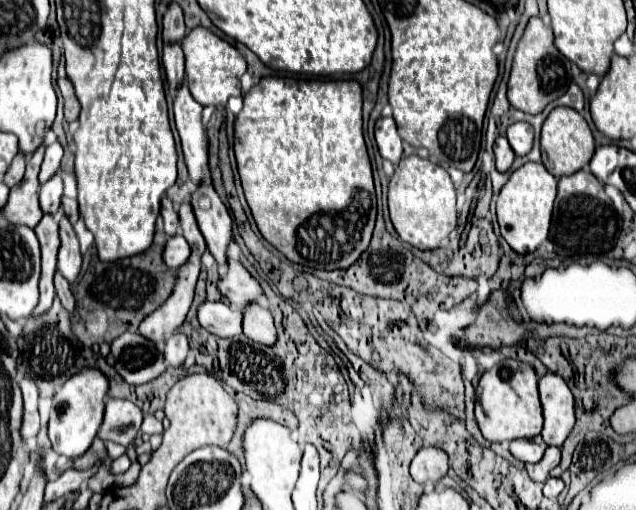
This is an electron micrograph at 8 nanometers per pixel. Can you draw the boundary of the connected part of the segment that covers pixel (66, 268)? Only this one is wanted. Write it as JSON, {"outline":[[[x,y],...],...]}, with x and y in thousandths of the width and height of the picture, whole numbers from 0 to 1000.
{"outline":[[[104,425],[94,429],[94,473],[97,473],[97,480],[91,492],[91,531],[97,535],[97,543],[107,555],[116,555],[126,535],[129,500],[123,488],[123,465]]]}

